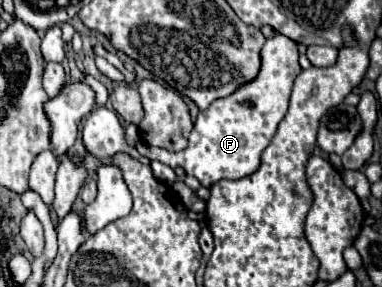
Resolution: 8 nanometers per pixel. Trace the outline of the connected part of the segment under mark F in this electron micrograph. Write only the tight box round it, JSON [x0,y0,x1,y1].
[135,31,301,187]

